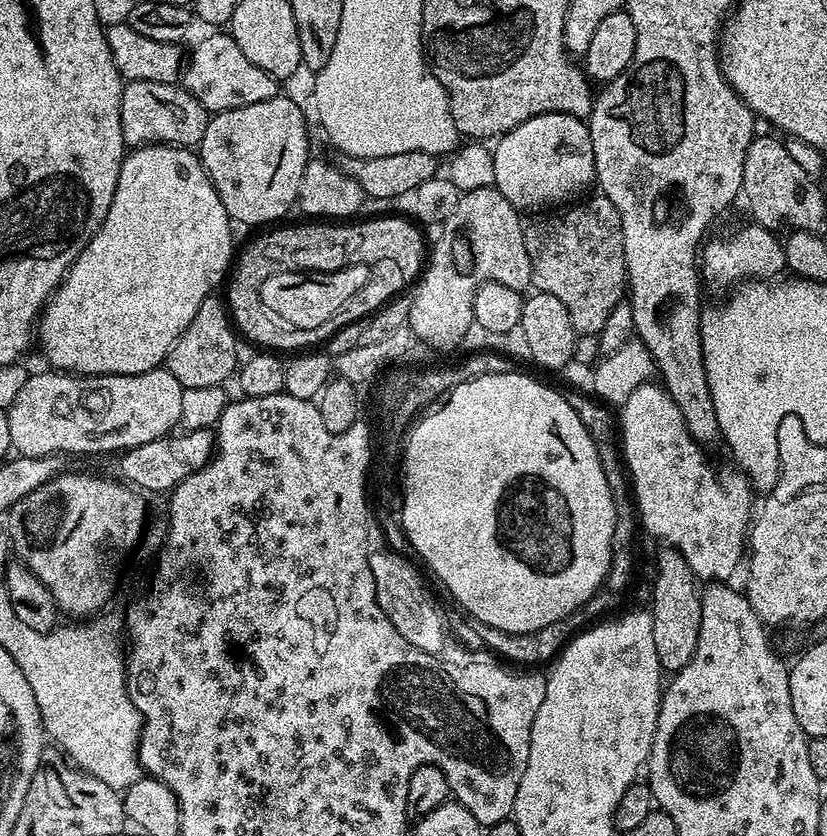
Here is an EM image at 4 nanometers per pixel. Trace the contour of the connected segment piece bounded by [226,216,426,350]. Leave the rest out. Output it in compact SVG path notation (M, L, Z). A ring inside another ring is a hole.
M376 216L373 220L359 220L357 219L355 222L304 222L308 224L285 223L283 226L272 226L261 231L264 233L254 237L241 252L239 249L238 255L231 265L230 275L226 280L226 289L228 288L226 303L237 333L243 339L245 336L246 339L260 344L256 346L267 346L272 350L280 350L276 348L308 350L313 346L323 345L334 333L342 330L342 326L350 326L350 322L369 316L371 312L376 312L401 295L405 291L404 272L413 278L419 277L426 264L426 244L424 248L424 240L420 237L419 232L421 229L411 219L408 219L409 221L403 220L400 216ZM392 248L404 248L404 268L398 261L388 257ZM351 264L370 266L366 286L362 286L362 290L358 290L358 294L354 294L354 298L350 298L350 302L346 302L346 306L342 306L342 310L338 310L338 314L334 314L334 318L322 322L322 326L314 326L313 328L290 326L285 320L278 318L278 314L274 314L274 310L270 310L270 306L266 306L260 301L262 282L266 282L266 278L270 278L274 274L282 274L283 272L337 272L339 268L349 268Z

